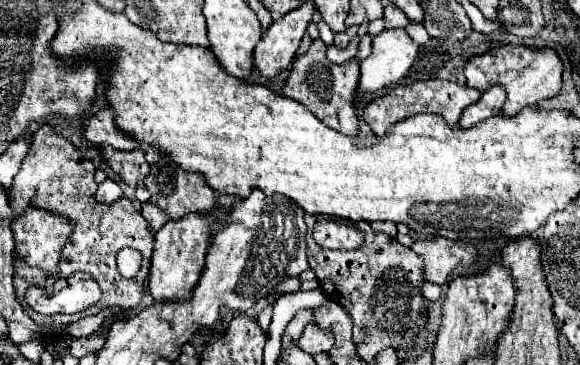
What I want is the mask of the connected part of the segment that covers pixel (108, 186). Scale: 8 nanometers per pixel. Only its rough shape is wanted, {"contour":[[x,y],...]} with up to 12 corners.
{"contour":[[106,179],[98,185],[94,199],[98,203],[114,203],[122,197],[116,181]]}

